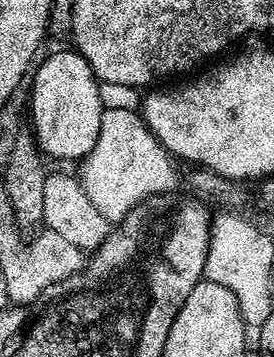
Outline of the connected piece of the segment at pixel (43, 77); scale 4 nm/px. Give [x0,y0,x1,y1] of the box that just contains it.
[29,50,103,162]

